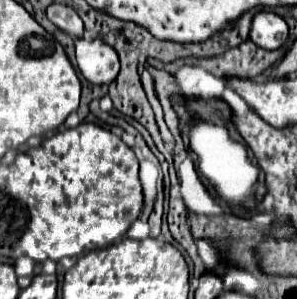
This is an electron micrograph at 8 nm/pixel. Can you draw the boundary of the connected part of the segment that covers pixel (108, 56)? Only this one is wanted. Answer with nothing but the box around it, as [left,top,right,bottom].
[75,39,119,85]

